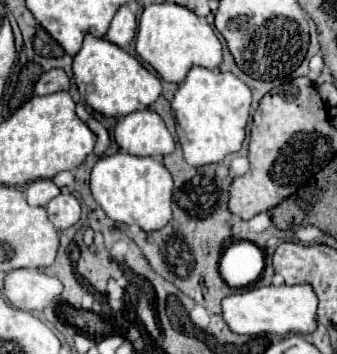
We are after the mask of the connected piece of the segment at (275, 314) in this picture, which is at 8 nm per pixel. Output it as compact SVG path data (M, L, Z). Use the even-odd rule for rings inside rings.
M309 284L243 288L223 300L223 318L235 334L311 334L317 330L317 296Z

